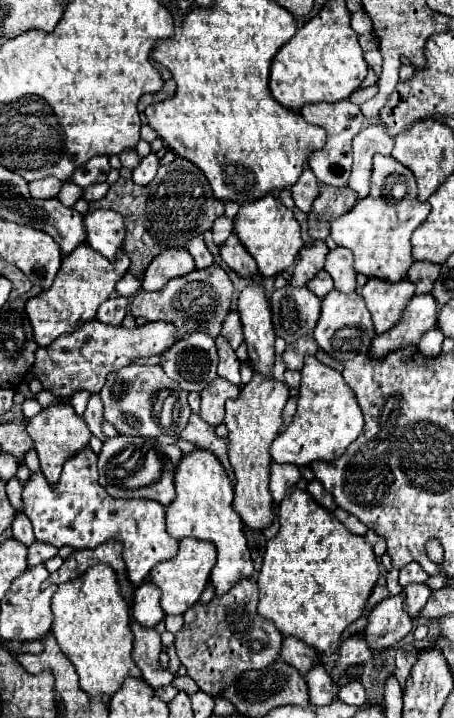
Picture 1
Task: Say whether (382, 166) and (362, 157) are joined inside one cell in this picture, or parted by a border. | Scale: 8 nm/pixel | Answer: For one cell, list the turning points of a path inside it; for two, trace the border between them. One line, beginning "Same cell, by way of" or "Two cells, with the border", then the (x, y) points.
Two cells, with the border (358, 199), (366, 198), (367, 194), (370, 192), (370, 179), (372, 176), (373, 158), (377, 154), (383, 156), (392, 155)

